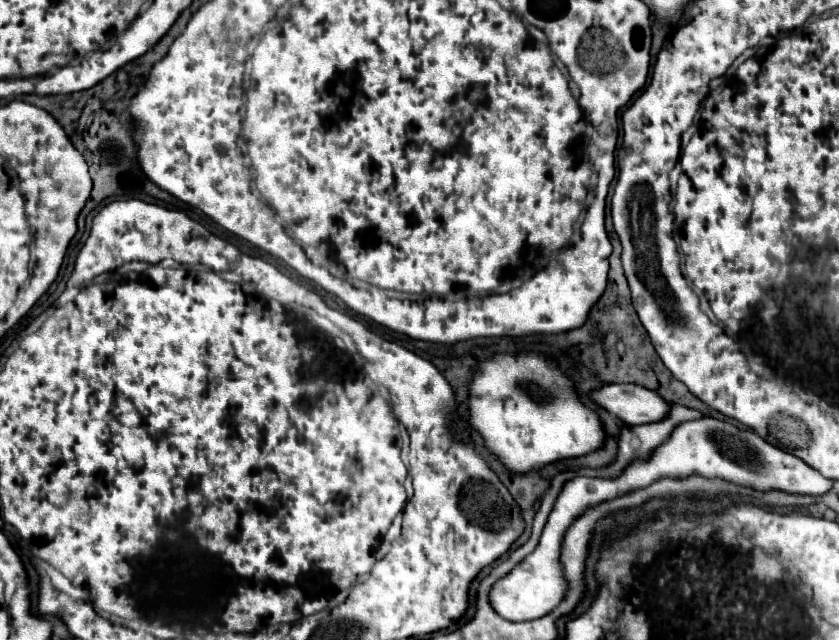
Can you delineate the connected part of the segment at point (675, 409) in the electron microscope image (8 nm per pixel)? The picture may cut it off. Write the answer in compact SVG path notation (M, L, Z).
M672 404L672 412L670 412L668 420L690 420L690 418L696 418L696 410Z

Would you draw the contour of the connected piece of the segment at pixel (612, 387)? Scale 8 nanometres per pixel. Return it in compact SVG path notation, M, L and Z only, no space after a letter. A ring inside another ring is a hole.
M608 384L592 392L592 400L630 426L664 420L670 412L670 404L658 392L636 384Z

